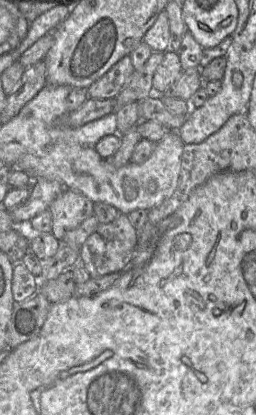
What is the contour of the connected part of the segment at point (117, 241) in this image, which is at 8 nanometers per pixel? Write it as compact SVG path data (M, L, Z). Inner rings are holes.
M121 214L110 223L99 223L80 247L79 264L97 278L123 272L134 255L137 229L128 215Z

